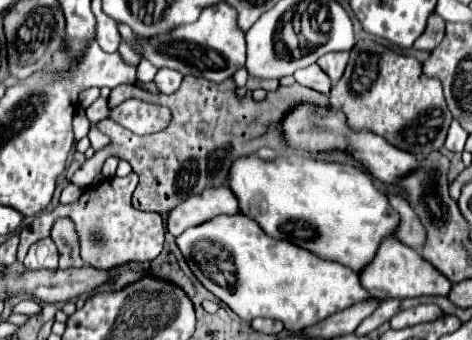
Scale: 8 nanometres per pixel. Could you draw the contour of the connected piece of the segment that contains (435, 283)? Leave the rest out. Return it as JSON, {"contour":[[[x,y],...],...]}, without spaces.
{"contour":[[[383,239],[373,263],[365,267],[359,275],[361,285],[377,299],[405,299],[419,295],[447,295],[451,291],[451,283],[445,275],[441,275],[431,263],[427,263],[417,251],[405,247],[399,239]]]}

